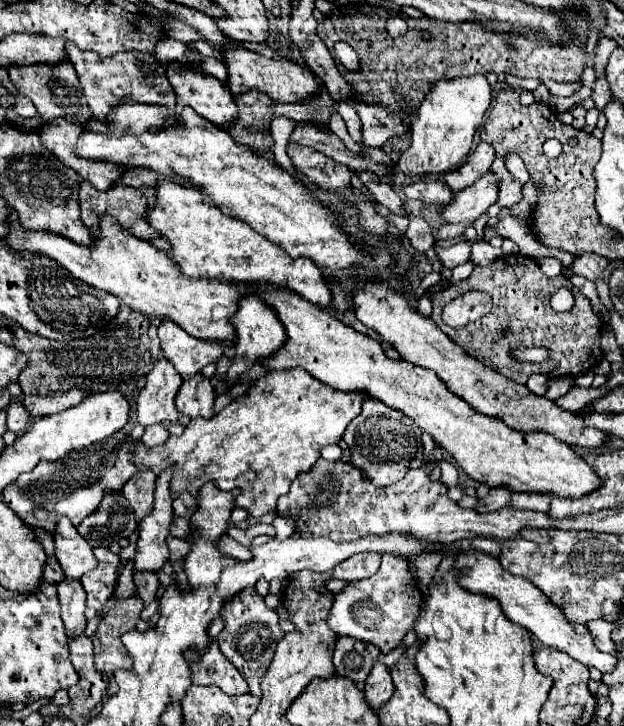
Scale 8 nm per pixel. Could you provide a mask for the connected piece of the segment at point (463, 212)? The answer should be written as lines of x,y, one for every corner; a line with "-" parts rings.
490,170
484,178
476,180
472,186
460,190
456,200
442,210
442,218
450,224
474,222
478,220
498,198
498,176

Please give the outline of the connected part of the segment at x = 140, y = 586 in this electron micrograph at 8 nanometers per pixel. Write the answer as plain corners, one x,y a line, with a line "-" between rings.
156,574
134,576
134,584
136,584
136,594
142,598
144,606
148,606
156,598
156,590
160,586
160,580

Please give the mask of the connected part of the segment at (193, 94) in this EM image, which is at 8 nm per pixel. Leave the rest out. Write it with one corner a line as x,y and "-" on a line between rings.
176,64
166,66
166,76
168,76
168,80
176,92
176,100
178,100
180,110
190,106
198,116
206,118
208,122
212,122
218,128
228,128
230,124
234,124
238,120
234,96
230,94
226,84
222,84
214,76
198,72
198,70
176,70

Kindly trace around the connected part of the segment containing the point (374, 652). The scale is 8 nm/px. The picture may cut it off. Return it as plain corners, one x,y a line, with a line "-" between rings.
340,636
336,640
334,666
340,676
346,676
354,682
364,682
378,656
380,650
372,648
372,644
364,644
348,636

